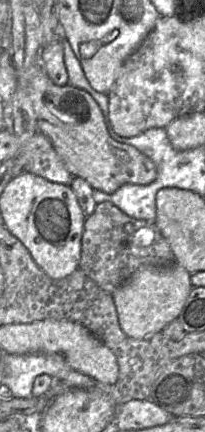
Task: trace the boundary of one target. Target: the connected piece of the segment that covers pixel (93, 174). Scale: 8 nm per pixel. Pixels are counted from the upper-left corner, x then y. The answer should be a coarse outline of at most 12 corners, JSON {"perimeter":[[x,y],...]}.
{"perimeter":[[26,72],[37,130],[73,176],[113,193],[156,179],[88,92]]}

